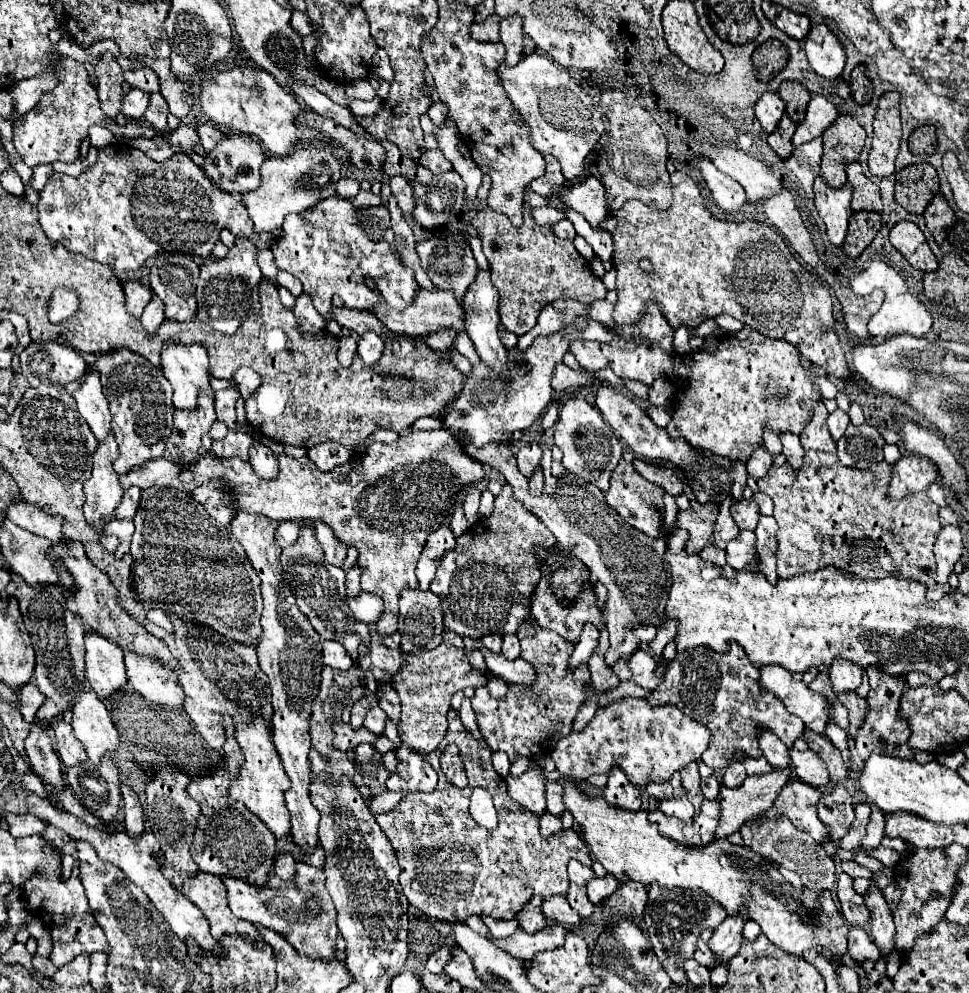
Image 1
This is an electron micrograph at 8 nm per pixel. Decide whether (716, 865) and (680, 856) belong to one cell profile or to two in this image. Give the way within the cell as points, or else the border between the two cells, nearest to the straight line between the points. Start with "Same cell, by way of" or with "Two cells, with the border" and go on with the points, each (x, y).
Same cell, by way of (693, 853)

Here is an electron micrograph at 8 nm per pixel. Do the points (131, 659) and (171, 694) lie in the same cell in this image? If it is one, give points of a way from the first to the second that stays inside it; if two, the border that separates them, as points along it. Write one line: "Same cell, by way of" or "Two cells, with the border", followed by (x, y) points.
Same cell, by way of (148, 685)

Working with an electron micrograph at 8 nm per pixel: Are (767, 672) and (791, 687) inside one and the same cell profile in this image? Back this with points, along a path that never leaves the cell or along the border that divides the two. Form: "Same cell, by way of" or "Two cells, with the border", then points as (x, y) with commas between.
Same cell, by way of (779, 679)

